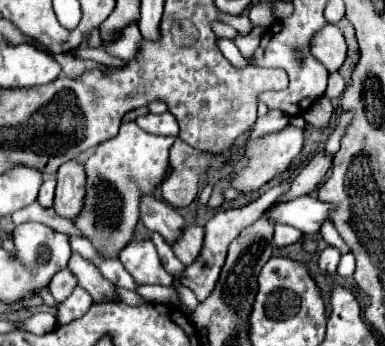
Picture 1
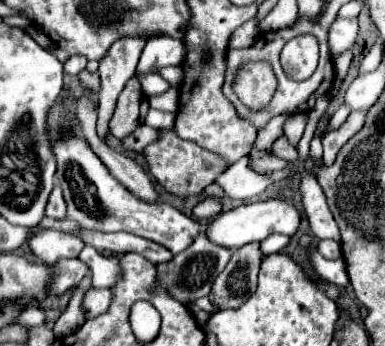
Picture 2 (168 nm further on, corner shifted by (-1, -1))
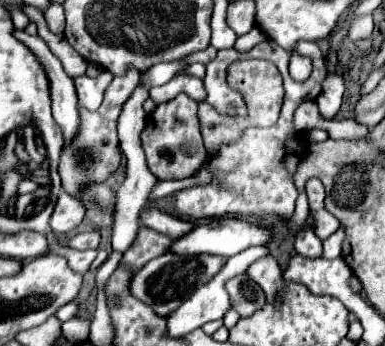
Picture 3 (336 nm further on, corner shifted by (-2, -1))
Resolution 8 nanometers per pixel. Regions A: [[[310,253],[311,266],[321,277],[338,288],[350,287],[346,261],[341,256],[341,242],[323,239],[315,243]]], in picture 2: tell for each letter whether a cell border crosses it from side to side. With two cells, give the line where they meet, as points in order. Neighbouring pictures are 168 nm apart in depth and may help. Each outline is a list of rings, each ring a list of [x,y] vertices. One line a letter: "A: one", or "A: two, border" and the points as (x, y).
A: two, border (314, 248), (329, 259), (340, 256)

